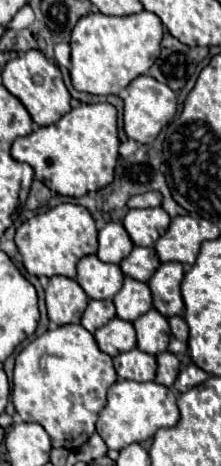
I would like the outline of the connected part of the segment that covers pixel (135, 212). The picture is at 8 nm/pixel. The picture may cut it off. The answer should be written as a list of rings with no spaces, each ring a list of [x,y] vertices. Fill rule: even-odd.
[[[162,207],[154,209],[130,209],[124,217],[124,227],[134,245],[152,247],[170,225],[170,217]]]

